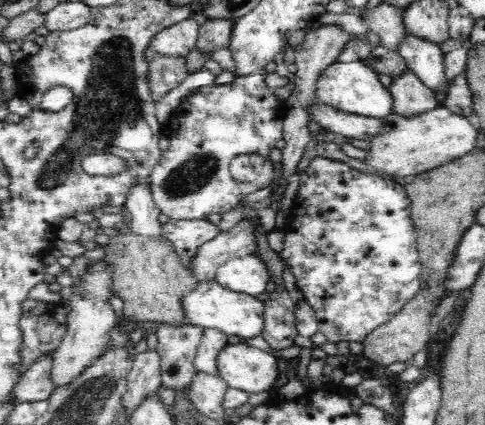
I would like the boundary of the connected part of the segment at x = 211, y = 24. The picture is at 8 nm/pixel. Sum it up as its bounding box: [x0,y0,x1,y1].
[196,18,234,61]

